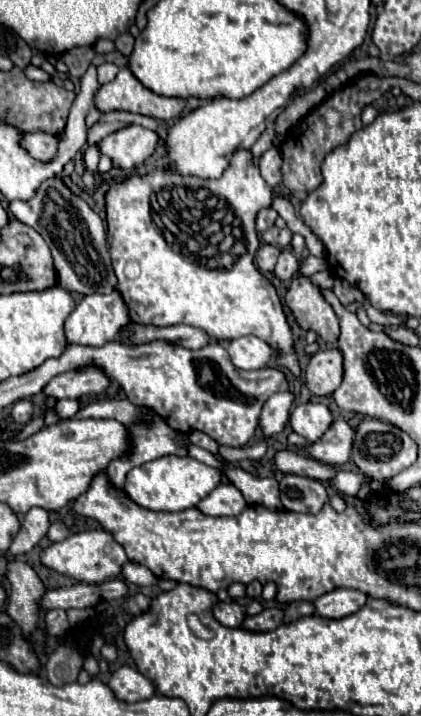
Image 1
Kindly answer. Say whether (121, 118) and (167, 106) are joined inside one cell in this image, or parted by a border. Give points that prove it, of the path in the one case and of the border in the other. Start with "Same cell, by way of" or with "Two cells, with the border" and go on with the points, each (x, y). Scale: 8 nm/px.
Two cells, with the border (101, 114), (109, 113), (110, 111), (129, 111), (130, 113), (153, 117), (154, 119), (157, 119), (159, 122)

